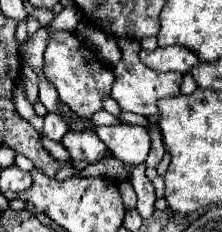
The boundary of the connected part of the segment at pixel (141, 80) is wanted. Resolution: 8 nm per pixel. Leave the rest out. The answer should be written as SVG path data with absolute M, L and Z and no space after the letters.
M118 38L118 46L122 48L122 60L116 64L116 80L112 86L112 98L120 104L122 110L142 114L142 116L154 116L158 114L158 100L168 98L168 96L178 96L180 94L180 84L182 84L182 74L180 72L156 72L148 68L146 64L140 62L138 58L138 40L130 38Z

